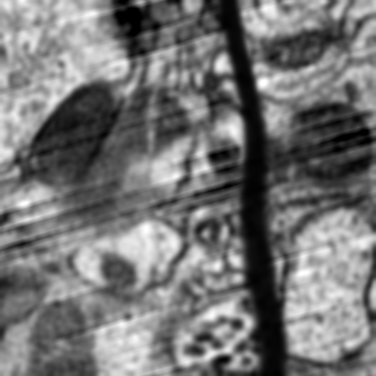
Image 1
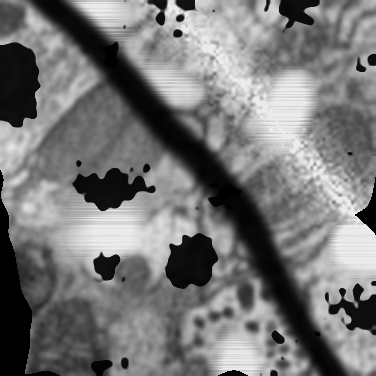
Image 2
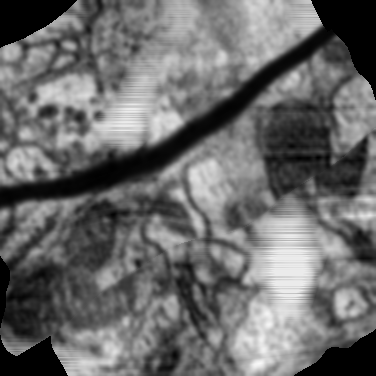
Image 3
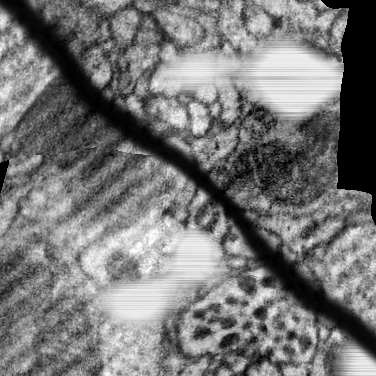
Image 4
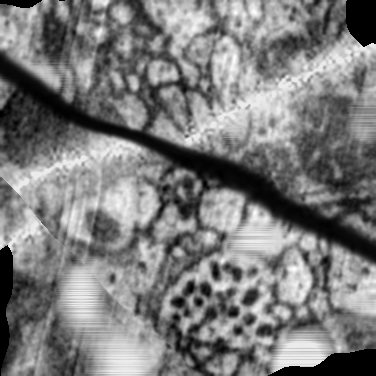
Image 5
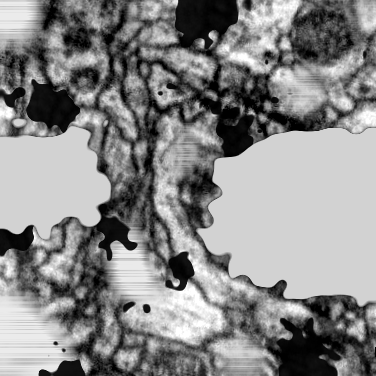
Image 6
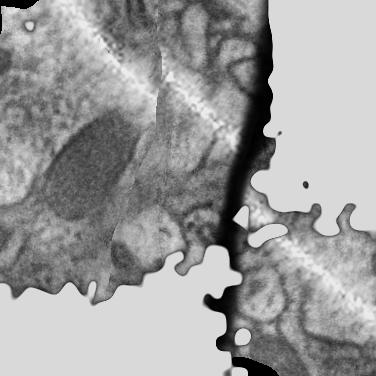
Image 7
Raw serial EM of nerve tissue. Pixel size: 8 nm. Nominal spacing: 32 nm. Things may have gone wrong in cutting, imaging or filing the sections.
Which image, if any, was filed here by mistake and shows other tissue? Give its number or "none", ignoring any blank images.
6

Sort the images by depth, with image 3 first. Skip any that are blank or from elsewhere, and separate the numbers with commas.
3, 7, 5, 1, 4, 2

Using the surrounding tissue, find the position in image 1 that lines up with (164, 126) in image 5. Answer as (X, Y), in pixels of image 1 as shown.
(228, 113)

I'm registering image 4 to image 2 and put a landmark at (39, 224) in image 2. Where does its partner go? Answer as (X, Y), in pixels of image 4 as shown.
(44, 215)

